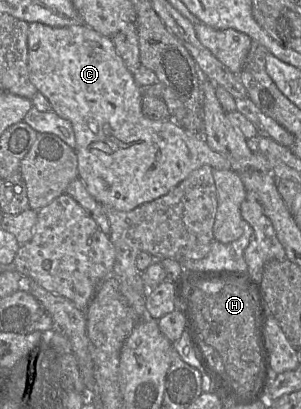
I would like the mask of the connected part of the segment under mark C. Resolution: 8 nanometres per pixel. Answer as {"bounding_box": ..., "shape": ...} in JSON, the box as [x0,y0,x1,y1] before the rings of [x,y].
{"bounding_box":[28,22,271,211],"shape":[[[39,22],[29,23],[28,73],[30,81],[51,104],[52,110],[71,122],[76,146],[78,178],[89,194],[102,206],[119,211],[131,211],[141,204],[153,201],[169,193],[185,180],[191,172],[203,165],[218,170],[270,172],[271,166],[259,151],[249,158],[234,160],[212,150],[199,134],[186,131],[173,119],[154,121],[146,118],[141,110],[142,90],[116,53],[112,37],[106,37],[81,24],[51,27]]]}

